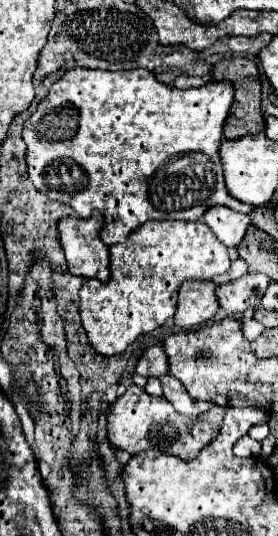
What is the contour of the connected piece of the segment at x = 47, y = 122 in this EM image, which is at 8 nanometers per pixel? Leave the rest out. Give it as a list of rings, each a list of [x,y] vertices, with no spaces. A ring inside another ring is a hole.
[[[72,68],[68,70],[62,78],[58,78],[46,98],[38,104],[38,110],[24,122],[22,138],[26,142],[26,164],[28,164],[28,178],[38,188],[38,192],[46,194],[50,200],[58,200],[62,204],[72,206],[72,210],[80,218],[88,218],[92,208],[100,210],[104,216],[104,226],[100,232],[100,238],[104,244],[112,246],[118,242],[124,242],[130,232],[134,232],[138,226],[150,220],[200,220],[210,206],[226,206],[230,210],[250,214],[252,206],[240,204],[238,200],[232,200],[226,192],[224,186],[224,176],[222,176],[222,162],[218,160],[218,144],[222,142],[222,128],[224,120],[230,112],[230,104],[234,100],[234,88],[230,82],[208,82],[200,88],[188,88],[188,90],[178,90],[170,88],[154,78],[152,72],[146,69],[132,69],[130,72],[110,72],[110,70]]]

